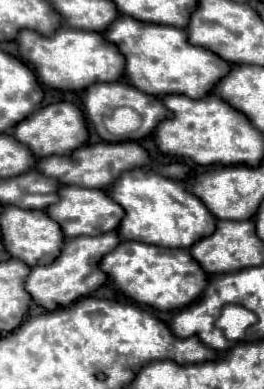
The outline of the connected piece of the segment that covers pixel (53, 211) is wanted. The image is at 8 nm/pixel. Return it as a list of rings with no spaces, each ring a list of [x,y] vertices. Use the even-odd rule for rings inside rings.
[[[61,186],[61,202],[55,202],[45,212],[61,226],[63,234],[69,238],[113,232],[125,214],[123,208],[115,204],[105,190],[91,190],[91,188],[79,188],[79,186]]]

